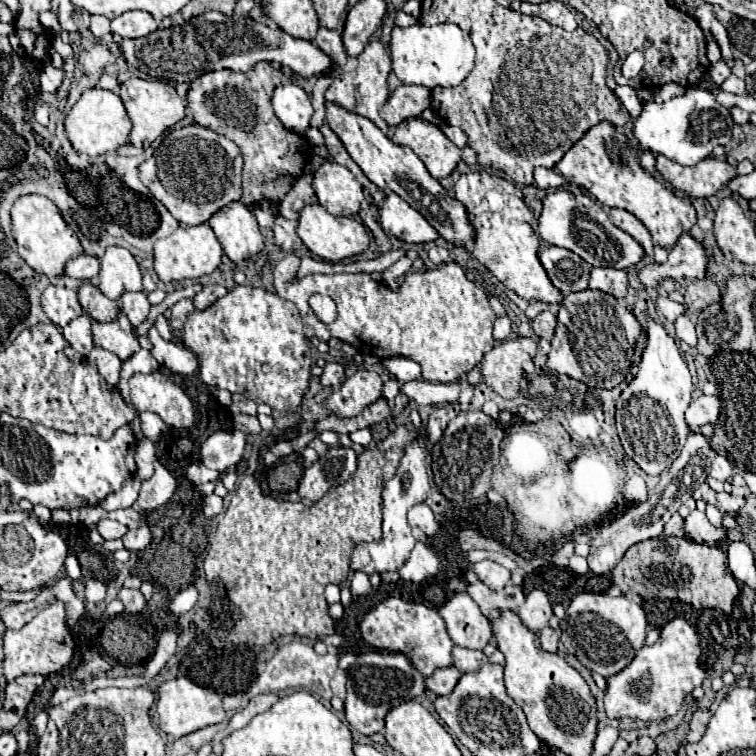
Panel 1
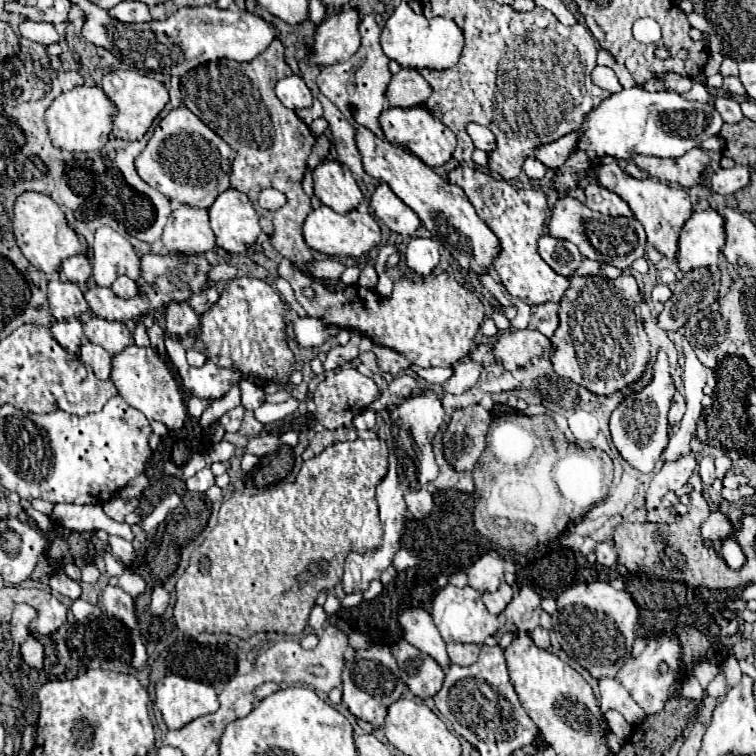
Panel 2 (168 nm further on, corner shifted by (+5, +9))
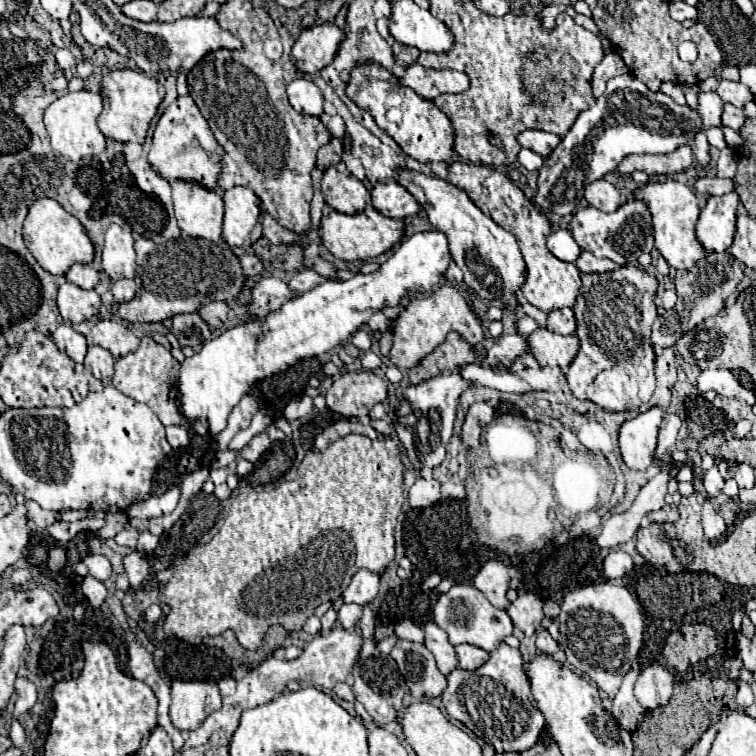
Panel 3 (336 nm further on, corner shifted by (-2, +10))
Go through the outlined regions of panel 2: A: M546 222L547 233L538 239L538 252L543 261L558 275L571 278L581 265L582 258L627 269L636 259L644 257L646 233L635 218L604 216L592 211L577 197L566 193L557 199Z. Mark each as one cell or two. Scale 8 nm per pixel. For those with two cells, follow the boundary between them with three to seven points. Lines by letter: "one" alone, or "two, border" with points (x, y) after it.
A: two, border (546, 233), (572, 242), (582, 257)

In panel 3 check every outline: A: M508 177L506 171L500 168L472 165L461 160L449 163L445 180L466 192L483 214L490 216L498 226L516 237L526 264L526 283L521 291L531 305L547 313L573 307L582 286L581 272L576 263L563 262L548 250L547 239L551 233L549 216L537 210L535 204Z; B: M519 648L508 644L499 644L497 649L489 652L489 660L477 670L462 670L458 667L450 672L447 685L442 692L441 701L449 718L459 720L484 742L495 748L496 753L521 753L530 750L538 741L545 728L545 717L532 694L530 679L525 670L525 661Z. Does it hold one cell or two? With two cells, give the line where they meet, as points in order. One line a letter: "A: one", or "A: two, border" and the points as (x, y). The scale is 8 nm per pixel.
A: one
B: one

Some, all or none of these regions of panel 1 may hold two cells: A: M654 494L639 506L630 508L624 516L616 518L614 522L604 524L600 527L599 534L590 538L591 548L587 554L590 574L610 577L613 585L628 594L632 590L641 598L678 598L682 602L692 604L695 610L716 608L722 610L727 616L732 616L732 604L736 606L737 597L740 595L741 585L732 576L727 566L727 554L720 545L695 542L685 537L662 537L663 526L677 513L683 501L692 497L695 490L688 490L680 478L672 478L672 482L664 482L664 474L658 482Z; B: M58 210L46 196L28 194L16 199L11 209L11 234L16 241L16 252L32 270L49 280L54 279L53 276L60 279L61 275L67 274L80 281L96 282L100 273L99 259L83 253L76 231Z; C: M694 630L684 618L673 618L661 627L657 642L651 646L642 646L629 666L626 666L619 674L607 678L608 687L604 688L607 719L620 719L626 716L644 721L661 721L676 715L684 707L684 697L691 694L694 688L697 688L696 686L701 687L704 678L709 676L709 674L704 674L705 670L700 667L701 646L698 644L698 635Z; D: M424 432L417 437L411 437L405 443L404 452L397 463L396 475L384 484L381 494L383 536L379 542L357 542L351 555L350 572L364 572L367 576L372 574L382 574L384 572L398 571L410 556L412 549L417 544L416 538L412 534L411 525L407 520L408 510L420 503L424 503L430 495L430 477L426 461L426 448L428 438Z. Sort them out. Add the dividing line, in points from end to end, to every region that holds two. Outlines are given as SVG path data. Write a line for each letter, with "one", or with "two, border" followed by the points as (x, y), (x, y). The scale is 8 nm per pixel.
A: two, border (661, 536), (649, 537), (633, 544), (617, 562), (610, 576)
B: two, border (83, 253), (70, 259), (65, 264), (65, 273)
C: one
D: one

